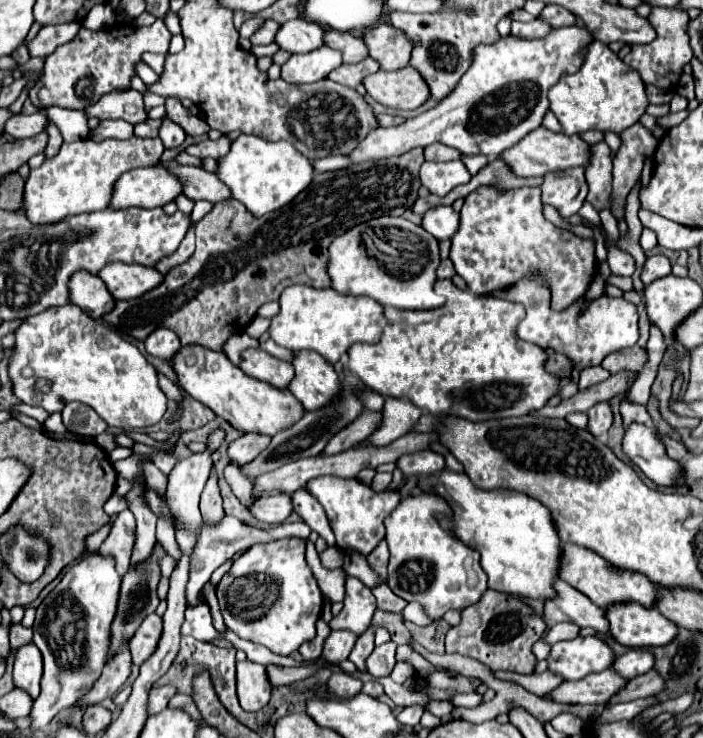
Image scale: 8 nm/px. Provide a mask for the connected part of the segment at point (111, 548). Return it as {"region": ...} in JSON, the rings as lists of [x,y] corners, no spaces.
{"region":[[[122,511],[112,523],[110,535],[100,545],[100,555],[108,555],[116,563],[116,571],[122,577],[128,571],[130,555],[132,555],[132,531],[136,529],[132,511]]]}

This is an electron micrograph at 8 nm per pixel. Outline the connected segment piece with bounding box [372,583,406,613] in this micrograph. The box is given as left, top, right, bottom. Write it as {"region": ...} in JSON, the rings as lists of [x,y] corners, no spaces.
{"region":[[[384,583],[384,585],[380,585],[380,587],[376,587],[372,593],[374,593],[374,597],[378,599],[378,609],[382,609],[382,611],[402,613],[402,609],[406,607],[404,599],[396,597],[396,595],[390,591],[390,587],[388,587],[386,583]]]}

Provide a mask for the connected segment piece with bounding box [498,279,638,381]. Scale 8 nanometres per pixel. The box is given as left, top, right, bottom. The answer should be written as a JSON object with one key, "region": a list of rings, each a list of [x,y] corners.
{"region":[[[530,279],[520,281],[520,283],[512,285],[508,291],[502,291],[498,295],[506,297],[510,301],[518,301],[526,307],[526,317],[518,325],[518,337],[522,341],[550,347],[550,349],[574,359],[574,363],[576,363],[574,371],[572,371],[574,381],[578,381],[580,369],[600,365],[608,353],[620,351],[624,347],[632,347],[638,341],[636,305],[628,303],[626,299],[616,299],[616,297],[622,297],[623,291],[612,285],[606,287],[606,295],[610,295],[610,297],[602,295],[600,299],[592,301],[582,315],[580,315],[580,311],[584,307],[584,299],[580,299],[580,303],[574,303],[572,307],[568,307],[568,311],[560,311],[560,313],[552,311],[550,309],[550,291],[540,281],[530,281]]]}

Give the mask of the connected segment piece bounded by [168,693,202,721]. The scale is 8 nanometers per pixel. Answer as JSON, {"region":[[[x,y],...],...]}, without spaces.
{"region":[[[178,693],[176,697],[172,697],[172,703],[168,707],[182,707],[184,711],[188,711],[194,719],[200,719],[202,721],[202,715],[196,707],[196,703],[190,699],[190,695],[184,695],[184,693]]]}

